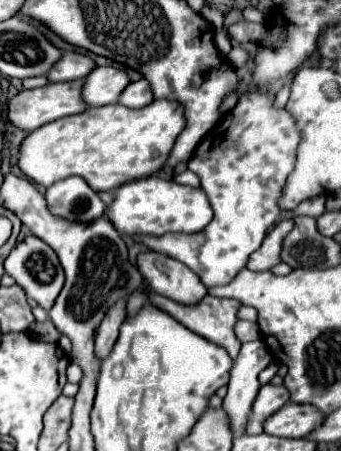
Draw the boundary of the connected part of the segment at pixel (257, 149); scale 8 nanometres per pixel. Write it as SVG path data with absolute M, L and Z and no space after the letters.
M251 90L249 94L243 94L237 106L219 122L197 146L193 158L189 160L189 170L193 170L201 178L201 188L205 190L211 206L213 206L213 220L209 226L199 234L165 234L161 238L155 236L137 236L137 242L147 244L155 252L169 254L171 258L177 258L185 266L189 266L199 280L205 286L223 286L229 284L237 272L241 272L249 260L249 254L253 254L265 234L267 228L271 228L279 220L279 206L277 200L281 196L281 190L287 182L289 172L293 170L297 146L301 142L301 134L295 128L293 118L285 108L273 110L273 98L265 92Z

